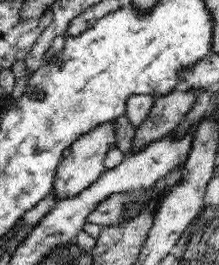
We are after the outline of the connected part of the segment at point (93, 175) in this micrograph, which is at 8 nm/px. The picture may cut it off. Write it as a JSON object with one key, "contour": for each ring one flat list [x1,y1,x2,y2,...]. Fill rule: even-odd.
{"contour":[[108,121,102,125,98,125,96,129,81,135,81,137,70,147,70,155,62,159,61,165,57,168,57,175,52,194,56,196,56,201,64,198,72,197,77,193,87,189,92,183,95,183,102,173,105,173,105,156,110,149,116,145,116,131,114,121]]}

